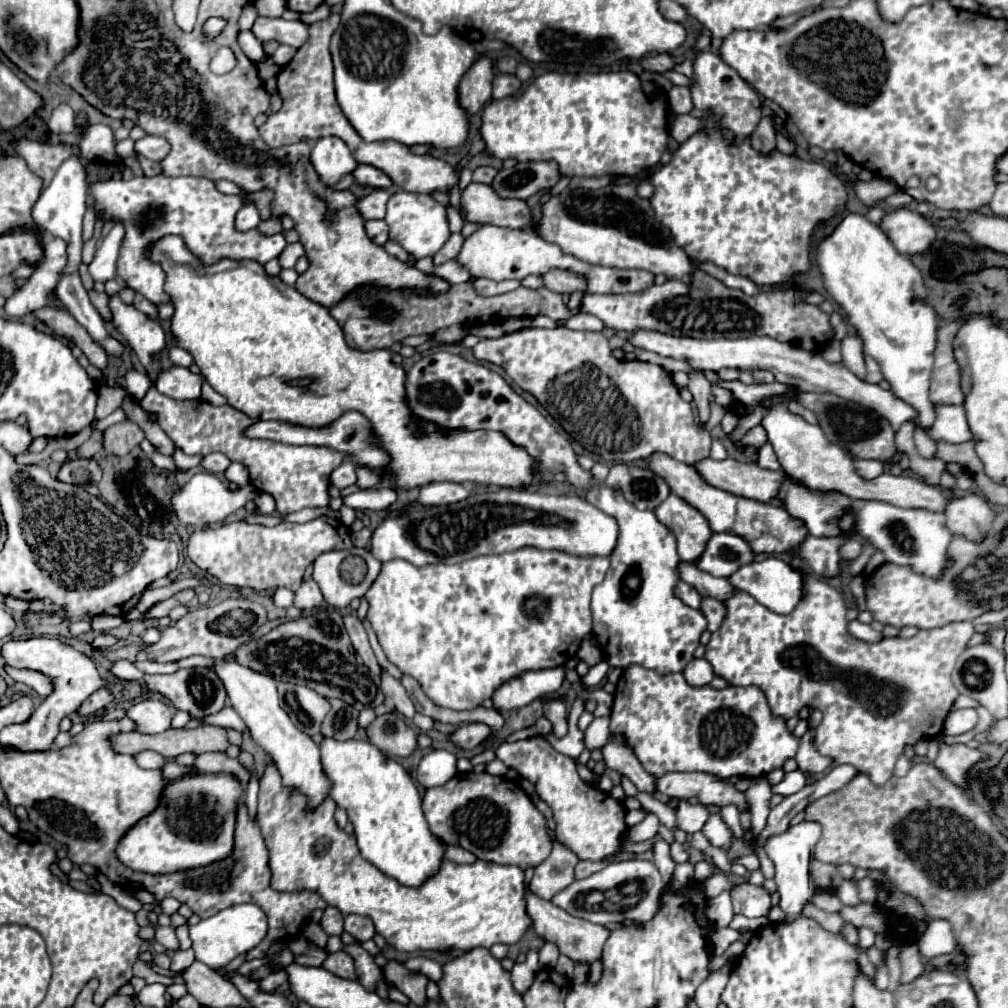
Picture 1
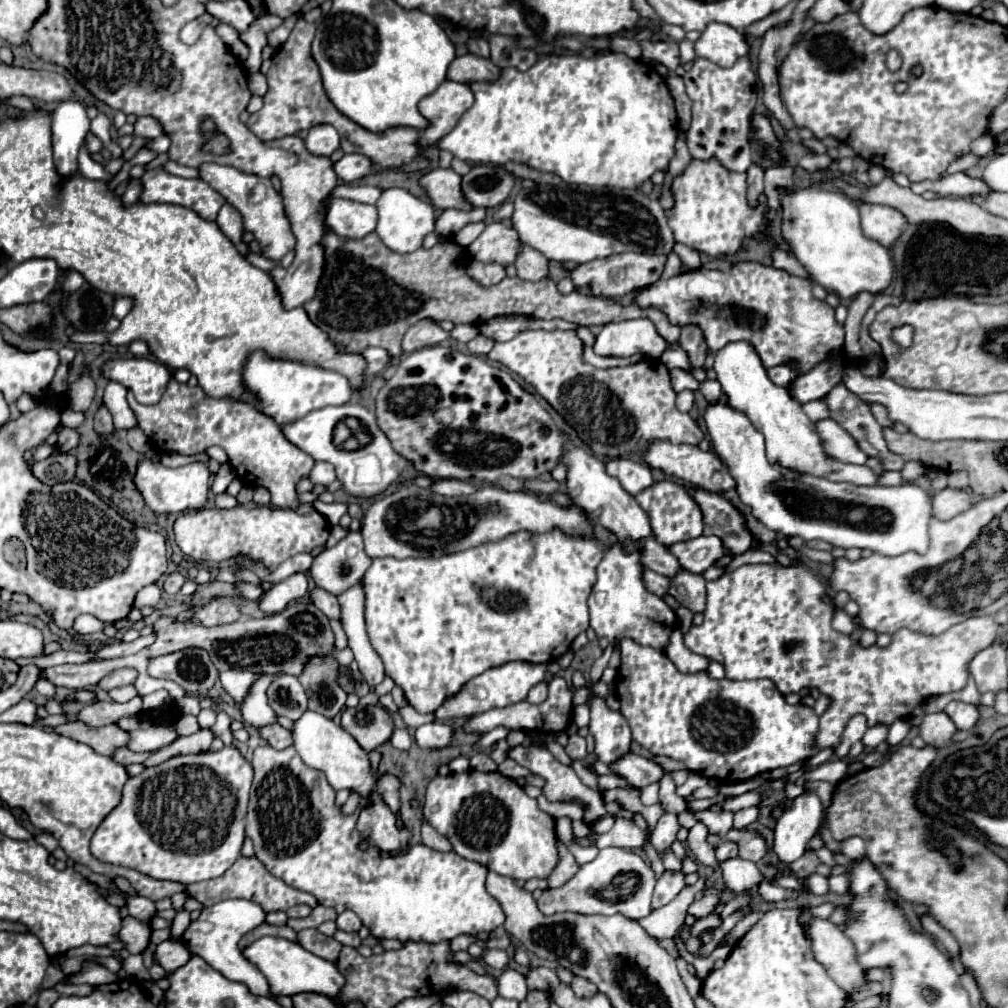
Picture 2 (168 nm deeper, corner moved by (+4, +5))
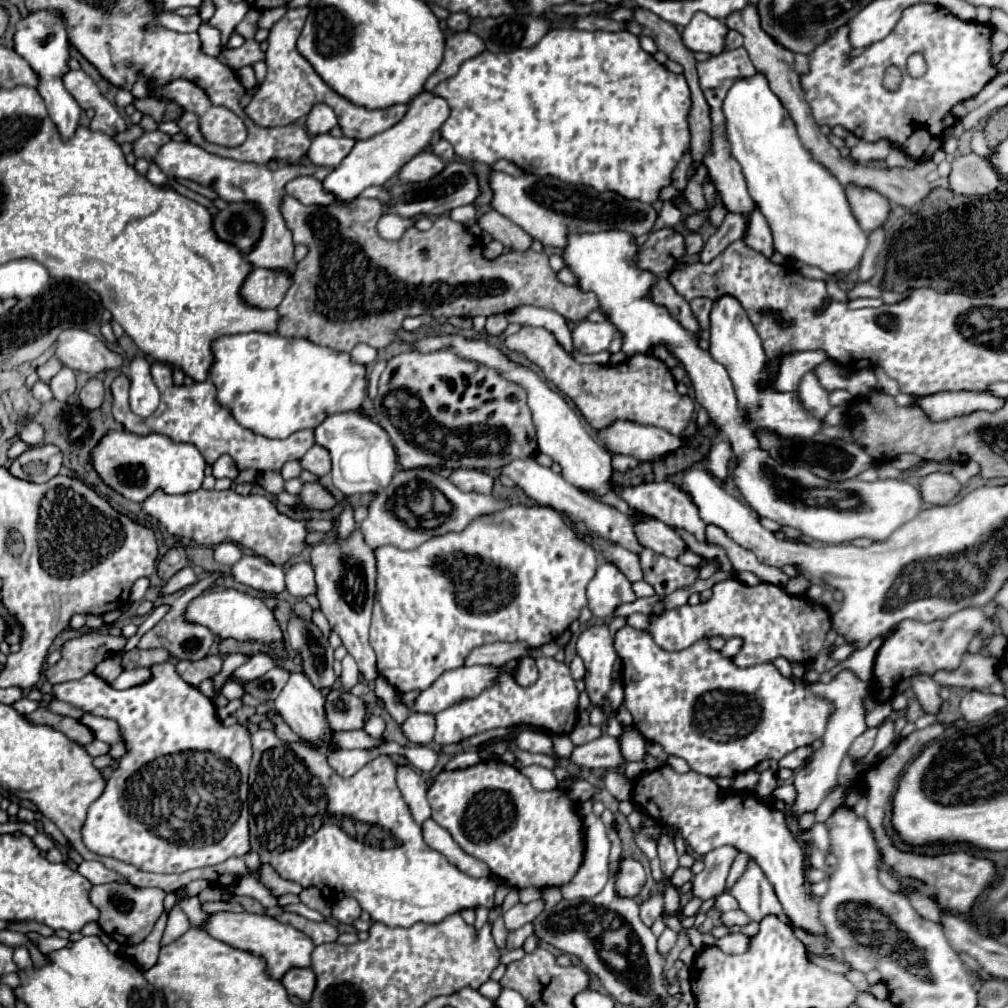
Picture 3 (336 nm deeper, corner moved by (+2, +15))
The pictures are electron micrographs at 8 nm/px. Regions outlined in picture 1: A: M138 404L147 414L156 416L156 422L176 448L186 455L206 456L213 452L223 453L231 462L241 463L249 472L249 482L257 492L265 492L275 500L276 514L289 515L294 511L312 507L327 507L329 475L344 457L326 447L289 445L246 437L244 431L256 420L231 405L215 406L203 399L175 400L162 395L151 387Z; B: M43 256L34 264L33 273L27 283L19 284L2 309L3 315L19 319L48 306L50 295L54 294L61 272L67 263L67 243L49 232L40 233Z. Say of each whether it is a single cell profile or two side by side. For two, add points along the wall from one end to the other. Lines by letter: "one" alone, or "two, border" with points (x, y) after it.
A: one
B: one

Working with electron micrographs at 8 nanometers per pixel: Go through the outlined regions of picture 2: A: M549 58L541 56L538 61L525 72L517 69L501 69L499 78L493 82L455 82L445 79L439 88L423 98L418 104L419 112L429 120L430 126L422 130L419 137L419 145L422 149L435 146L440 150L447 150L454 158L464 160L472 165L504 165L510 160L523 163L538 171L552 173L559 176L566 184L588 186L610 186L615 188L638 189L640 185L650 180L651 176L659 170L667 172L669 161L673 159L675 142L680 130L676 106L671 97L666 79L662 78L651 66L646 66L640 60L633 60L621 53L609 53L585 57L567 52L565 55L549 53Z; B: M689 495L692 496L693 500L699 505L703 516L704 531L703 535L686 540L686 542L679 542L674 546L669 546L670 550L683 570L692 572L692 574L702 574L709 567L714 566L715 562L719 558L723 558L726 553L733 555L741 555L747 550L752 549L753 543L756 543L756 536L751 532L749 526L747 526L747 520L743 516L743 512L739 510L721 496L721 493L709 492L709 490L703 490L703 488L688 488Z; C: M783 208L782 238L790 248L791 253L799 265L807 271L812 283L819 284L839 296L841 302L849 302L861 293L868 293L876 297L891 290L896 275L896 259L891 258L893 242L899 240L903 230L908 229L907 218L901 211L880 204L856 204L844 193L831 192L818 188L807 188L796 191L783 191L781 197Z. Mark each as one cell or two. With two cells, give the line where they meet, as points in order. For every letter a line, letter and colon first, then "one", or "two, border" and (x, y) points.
A: two, border (470, 83), (470, 89), (474, 97), (473, 103), (460, 116), (452, 128), (432, 145)
B: two, border (703, 535), (714, 534), (718, 536), (727, 551)
C: two, border (858, 205), (861, 230), (868, 237), (876, 239), (890, 249)

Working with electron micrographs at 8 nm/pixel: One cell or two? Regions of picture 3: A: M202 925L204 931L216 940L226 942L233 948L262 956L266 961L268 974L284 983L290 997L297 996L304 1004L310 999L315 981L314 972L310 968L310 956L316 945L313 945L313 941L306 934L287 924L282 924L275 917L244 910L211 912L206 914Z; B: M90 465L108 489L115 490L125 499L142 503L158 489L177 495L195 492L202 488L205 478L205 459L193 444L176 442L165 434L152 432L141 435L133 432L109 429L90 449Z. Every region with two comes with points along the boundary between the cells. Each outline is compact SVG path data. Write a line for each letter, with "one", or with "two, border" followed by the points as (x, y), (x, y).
A: two, border (309, 967), (291, 967), (280, 979)
B: one

